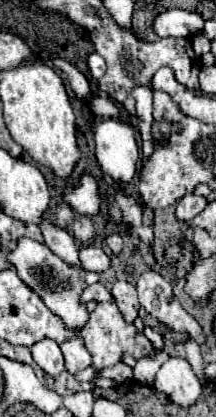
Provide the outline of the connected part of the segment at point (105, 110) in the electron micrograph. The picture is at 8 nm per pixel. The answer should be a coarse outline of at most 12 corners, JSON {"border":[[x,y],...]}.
{"border":[[99,94],[91,100],[97,116],[119,118],[115,102]]}

